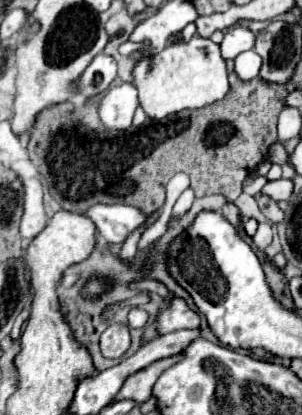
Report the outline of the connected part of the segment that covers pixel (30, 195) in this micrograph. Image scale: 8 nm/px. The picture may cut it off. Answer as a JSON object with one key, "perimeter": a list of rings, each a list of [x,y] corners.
{"perimeter":[[[22,178],[24,186],[24,214],[20,220],[20,234],[24,240],[30,240],[44,228],[46,212],[42,206],[42,182],[38,178]]]}

